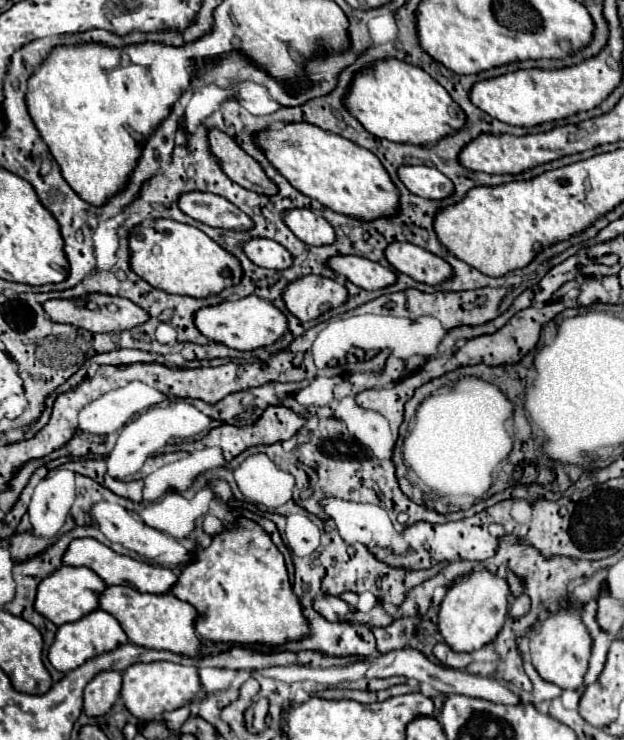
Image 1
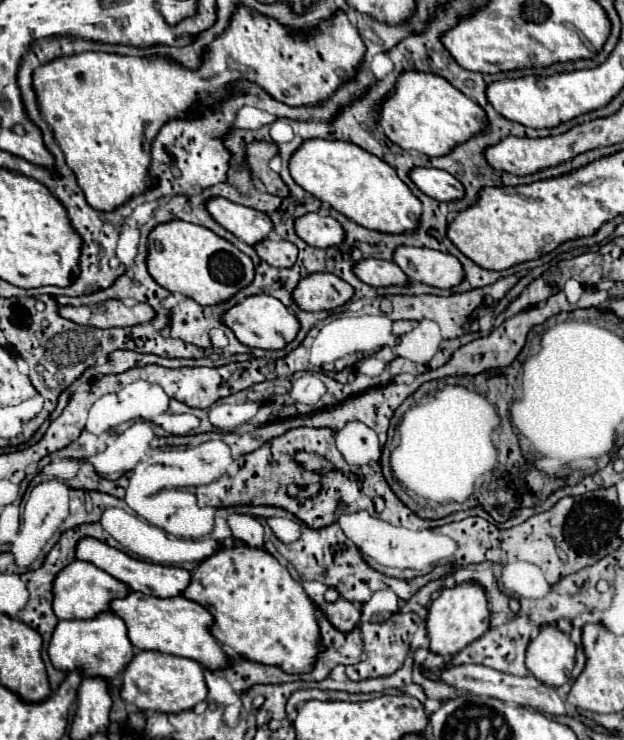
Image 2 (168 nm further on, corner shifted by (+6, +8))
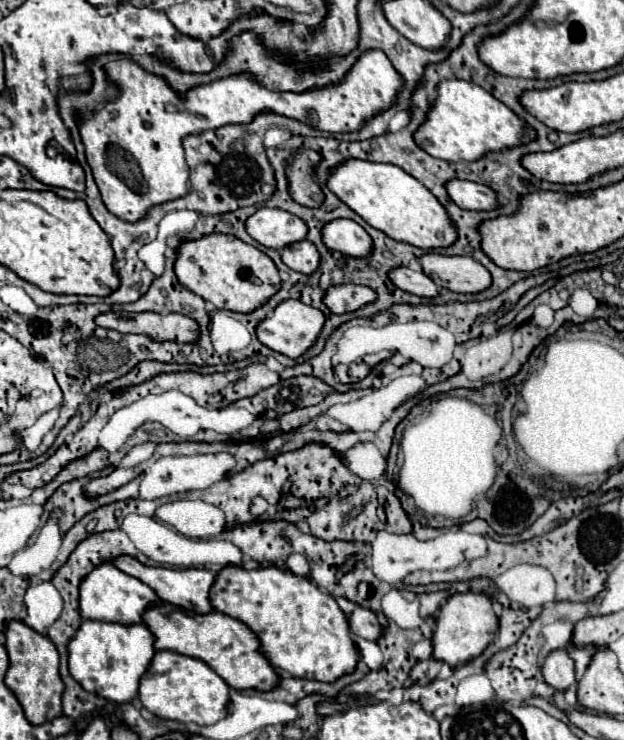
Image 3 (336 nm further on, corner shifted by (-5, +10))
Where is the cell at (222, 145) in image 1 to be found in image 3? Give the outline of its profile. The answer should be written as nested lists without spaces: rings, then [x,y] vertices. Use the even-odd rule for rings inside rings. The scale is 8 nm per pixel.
[[[299,150],[293,162],[287,166],[289,192],[293,200],[307,208],[319,208],[325,200],[323,190],[315,182],[315,170],[323,156],[315,150]]]

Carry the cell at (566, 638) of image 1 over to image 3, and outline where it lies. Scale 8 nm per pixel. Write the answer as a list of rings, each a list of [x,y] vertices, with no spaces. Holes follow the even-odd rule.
[[[567,650],[551,652],[543,662],[543,680],[555,690],[567,690],[575,682],[575,666]]]

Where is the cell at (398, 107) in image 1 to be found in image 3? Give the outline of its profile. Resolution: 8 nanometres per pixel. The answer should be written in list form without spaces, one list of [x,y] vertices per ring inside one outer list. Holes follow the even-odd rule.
[[[443,80],[437,86],[437,98],[433,100],[425,124],[415,132],[415,142],[433,158],[445,158],[449,162],[475,162],[487,152],[503,152],[529,144],[535,136],[537,132],[511,112],[511,108],[495,100],[491,92],[465,80]]]

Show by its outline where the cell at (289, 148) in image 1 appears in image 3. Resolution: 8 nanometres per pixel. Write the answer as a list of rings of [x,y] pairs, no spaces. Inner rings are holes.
[[[347,160],[331,170],[329,188],[369,226],[385,232],[397,242],[425,250],[447,248],[455,242],[455,224],[451,224],[445,206],[417,178],[409,176],[399,166]]]

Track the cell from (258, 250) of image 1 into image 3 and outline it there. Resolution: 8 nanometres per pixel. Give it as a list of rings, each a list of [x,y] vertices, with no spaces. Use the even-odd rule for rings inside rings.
[[[301,240],[301,242],[295,242],[287,248],[283,248],[281,258],[291,270],[301,272],[301,274],[313,274],[321,262],[321,256],[319,256],[315,244],[309,240]]]

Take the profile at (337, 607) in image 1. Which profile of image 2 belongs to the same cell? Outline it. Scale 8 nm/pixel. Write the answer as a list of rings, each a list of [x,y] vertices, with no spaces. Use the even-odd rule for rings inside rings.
[[[338,598],[336,602],[326,602],[322,608],[324,608],[324,614],[330,620],[330,624],[336,626],[338,630],[350,632],[352,628],[358,626],[360,610],[352,602],[348,602],[344,598]]]

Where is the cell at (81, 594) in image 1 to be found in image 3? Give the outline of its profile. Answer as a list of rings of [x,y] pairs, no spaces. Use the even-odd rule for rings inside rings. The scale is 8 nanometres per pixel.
[[[113,564],[97,566],[83,582],[81,582],[81,616],[85,620],[103,620],[103,622],[117,622],[123,626],[143,624],[143,614],[149,606],[161,604],[159,596],[143,584],[139,578],[133,578],[121,572]]]

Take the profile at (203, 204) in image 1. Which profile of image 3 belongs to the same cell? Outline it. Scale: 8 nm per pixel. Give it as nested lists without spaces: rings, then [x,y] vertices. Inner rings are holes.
[[[259,208],[247,220],[247,232],[259,244],[281,250],[289,244],[305,240],[307,224],[291,212],[279,208]]]

